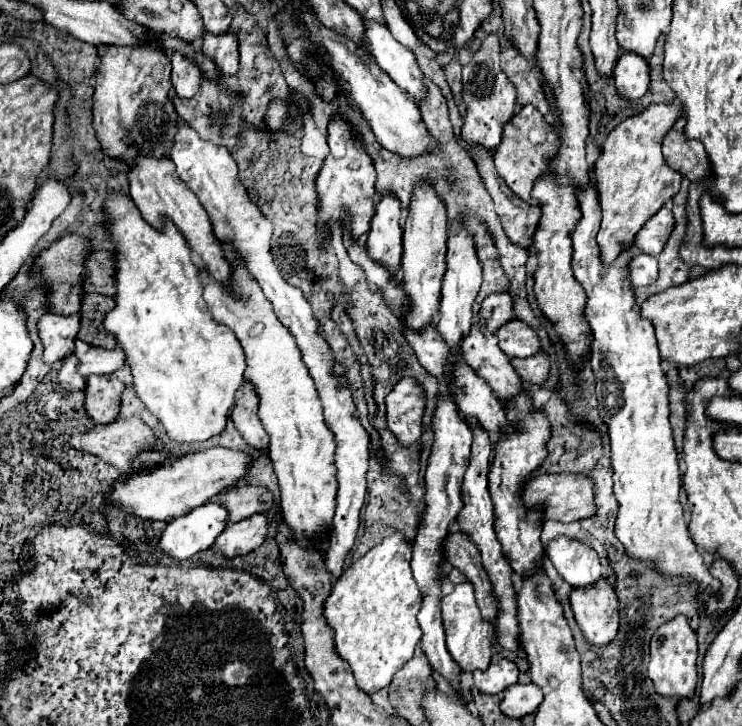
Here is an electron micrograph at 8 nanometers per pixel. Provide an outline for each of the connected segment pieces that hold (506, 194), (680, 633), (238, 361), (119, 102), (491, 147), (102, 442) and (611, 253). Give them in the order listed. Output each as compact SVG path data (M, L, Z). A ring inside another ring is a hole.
M479 151L479 155L475 155L473 159L479 167L479 175L481 175L487 191L491 193L491 197L495 201L495 211L503 223L507 237L515 245L519 245L523 249L531 249L533 235L535 235L539 219L541 219L541 207L533 207L513 195L513 191L497 175L493 159L487 155L487 151Z
M677 615L671 623L665 623L655 631L651 639L651 661L647 669L647 677L651 677L655 691L661 697L675 699L693 699L697 685L697 635L689 627L685 615Z
M111 193L109 199L107 199L107 231L111 233L113 237L113 243L115 243L115 267L117 267L117 273L115 273L115 283L117 283L117 297L115 297L115 303L117 307L107 313L105 317L105 329L109 333L113 333L117 339L119 339L119 345L121 349L127 351L127 363L131 367L131 373L133 373L133 389L137 393L137 397L145 403L145 407L163 423L163 427L167 429L167 435L177 441L177 443L193 443L193 441L207 441L211 439L213 435L219 435L225 425L227 425L227 415L231 415L233 411L233 405L235 405L235 393L237 389L243 385L243 371L245 371L245 355L243 355L243 349L241 349L241 343L239 339L235 337L235 333L223 325L223 323L215 323L207 303L203 301L203 283L199 281L199 267L191 261L191 249L187 247L187 241L183 239L183 235L179 235L177 227L167 227L167 231L155 231L141 215L139 215L139 209L135 207L135 203L131 203L131 199L123 193Z
M107 47L101 55L101 67L95 73L93 95L93 129L101 143L101 151L113 159L133 165L137 155L155 159L171 157L173 137L177 133L177 111L169 101L169 91L175 87L181 99L191 99L199 91L201 71L183 55L159 55L159 51L135 51L135 47ZM173 63L173 73L171 73Z
M485 35L481 49L463 67L463 99L467 105L467 115L461 131L463 147L471 149L475 145L481 145L489 153L493 153L499 147L503 127L513 117L515 109L515 87L507 83L507 77L503 77L503 71L499 67L497 35Z
M131 417L129 421L127 419L117 419L115 423L109 423L109 425L97 425L97 429L93 429L93 431L77 433L77 435L73 435L71 445L79 451L87 451L91 455L101 457L103 461L107 461L109 465L119 469L123 475L131 475L135 471L133 459L137 457L137 453L151 451L151 449L165 451L163 443L157 439L153 429L149 429L139 417Z
M653 103L643 113L619 123L609 133L603 153L591 169L603 209L603 221L597 235L603 263L615 261L625 247L631 247L643 223L679 191L683 175L667 165L661 145L663 137L681 115L683 109L677 103Z

